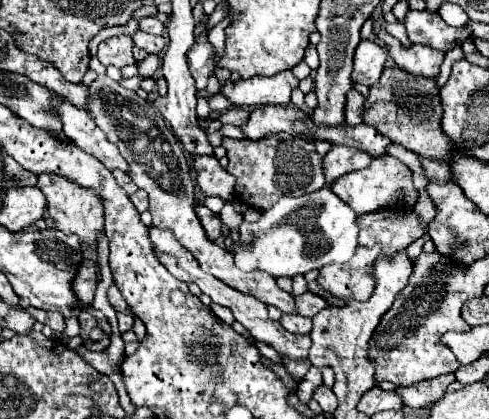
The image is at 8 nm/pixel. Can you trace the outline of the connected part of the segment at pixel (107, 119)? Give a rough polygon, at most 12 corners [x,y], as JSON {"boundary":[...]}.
{"boundary":[[106,74],[88,112],[202,270],[296,314],[264,270],[206,238],[182,144],[150,100]]}

